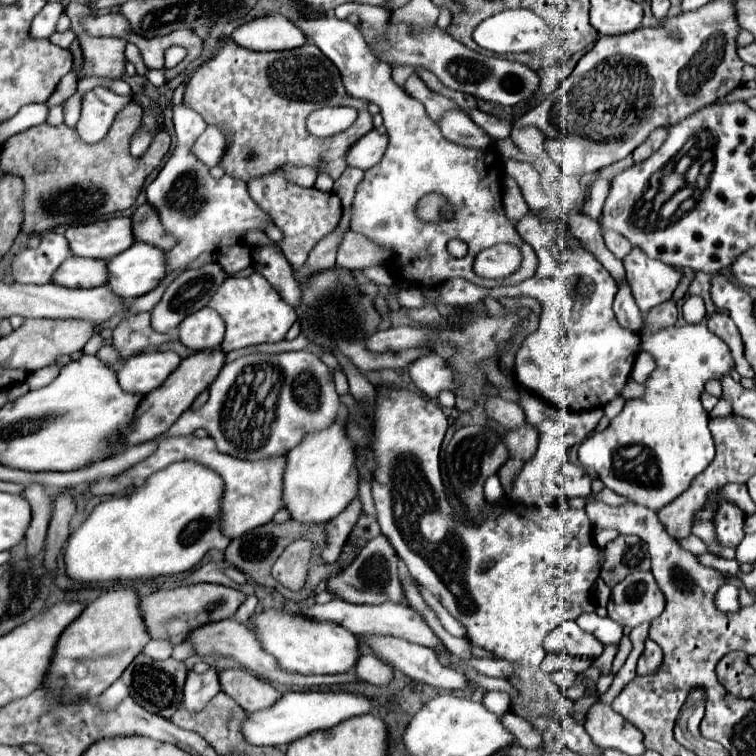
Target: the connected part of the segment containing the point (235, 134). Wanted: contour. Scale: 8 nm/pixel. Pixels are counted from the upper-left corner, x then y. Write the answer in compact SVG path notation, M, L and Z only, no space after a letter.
M227 40L219 54L199 66L191 76L183 100L185 106L201 114L207 124L221 124L231 132L231 148L221 160L221 166L229 176L245 182L285 164L321 166L321 162L325 162L327 174L337 180L347 168L345 154L349 152L349 146L373 130L367 102L345 92L345 106L359 112L353 126L329 138L315 138L309 134L307 118L313 110L323 106L343 106L339 70L313 44L263 54L245 50Z

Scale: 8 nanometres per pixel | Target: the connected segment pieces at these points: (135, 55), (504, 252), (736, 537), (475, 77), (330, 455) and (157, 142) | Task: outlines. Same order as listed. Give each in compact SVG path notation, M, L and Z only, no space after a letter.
M127 43L125 48L125 57L128 61L132 62L135 65L137 74L139 74L139 76L145 76L145 74L147 74L147 68L145 68L141 54L135 45Z
M497 244L477 254L473 270L481 278L505 278L513 274L517 266L521 266L521 250L517 250L517 246Z
M721 504L715 516L717 524L717 538L725 546L737 548L745 536L743 532L743 518L745 514L735 504Z
M389 24L389 42L391 48L385 52L385 60L393 62L393 66L401 64L413 64L421 66L425 70L431 70L447 88L471 94L475 98L491 100L503 106L515 106L527 98L533 96L533 92L539 88L539 74L531 70L527 64L521 62L509 62L495 56L483 56L479 52L473 52L467 46L461 46L453 36L447 32L433 28L429 34L413 32L407 26Z
M343 414L337 422L317 434L307 434L299 446L287 454L283 474L283 502L291 520L303 524L323 524L345 510L345 506L357 496L357 456L347 440Z
M128 104L113 120L109 134L97 144L83 142L77 130L65 124L35 126L23 130L21 134L13 134L1 150L1 170L25 180L25 222L21 230L25 234L41 234L59 224L89 224L103 216L131 208L145 178L161 164L171 144L171 136L161 130L153 136L147 152L133 158L129 154L129 142L141 128L142 115L141 106Z

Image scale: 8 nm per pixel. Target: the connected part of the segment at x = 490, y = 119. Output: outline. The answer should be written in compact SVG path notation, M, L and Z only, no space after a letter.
M474 109L469 112L469 118L477 123L491 138L501 140L509 137L511 122Z

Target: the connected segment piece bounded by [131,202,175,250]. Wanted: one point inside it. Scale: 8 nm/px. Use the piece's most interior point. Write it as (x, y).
(146, 228)

